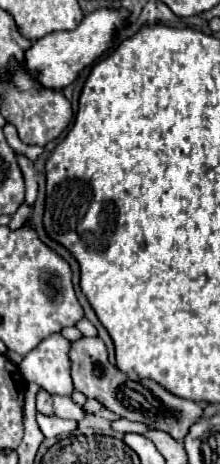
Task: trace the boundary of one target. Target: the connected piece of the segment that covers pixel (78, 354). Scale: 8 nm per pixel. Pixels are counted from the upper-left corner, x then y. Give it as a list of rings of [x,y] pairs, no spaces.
[[[81,338],[71,344],[71,376],[75,390],[83,392],[87,398],[97,398],[103,402],[109,410],[115,414],[127,418],[127,420],[137,420],[145,422],[151,428],[165,430],[169,432],[175,440],[183,440],[183,434],[187,434],[189,426],[201,418],[203,408],[197,402],[179,398],[165,390],[161,384],[155,380],[141,380],[135,372],[123,374],[117,366],[109,362],[107,346],[103,344],[101,338]]]

